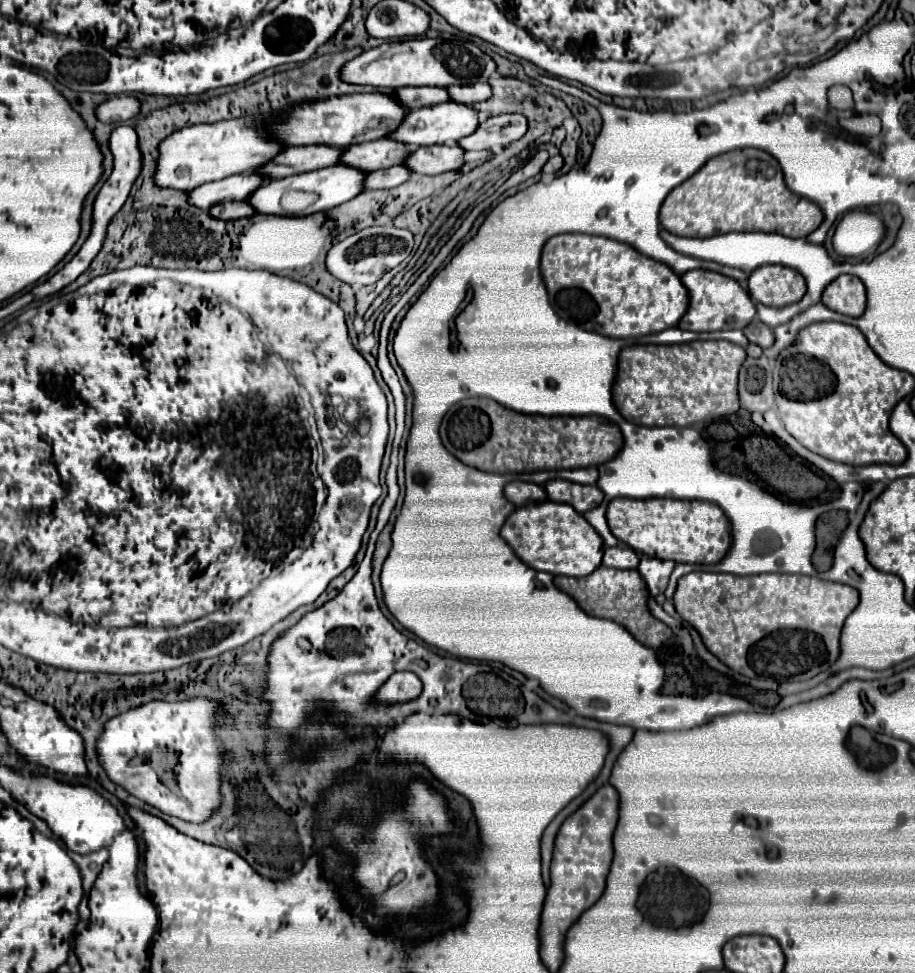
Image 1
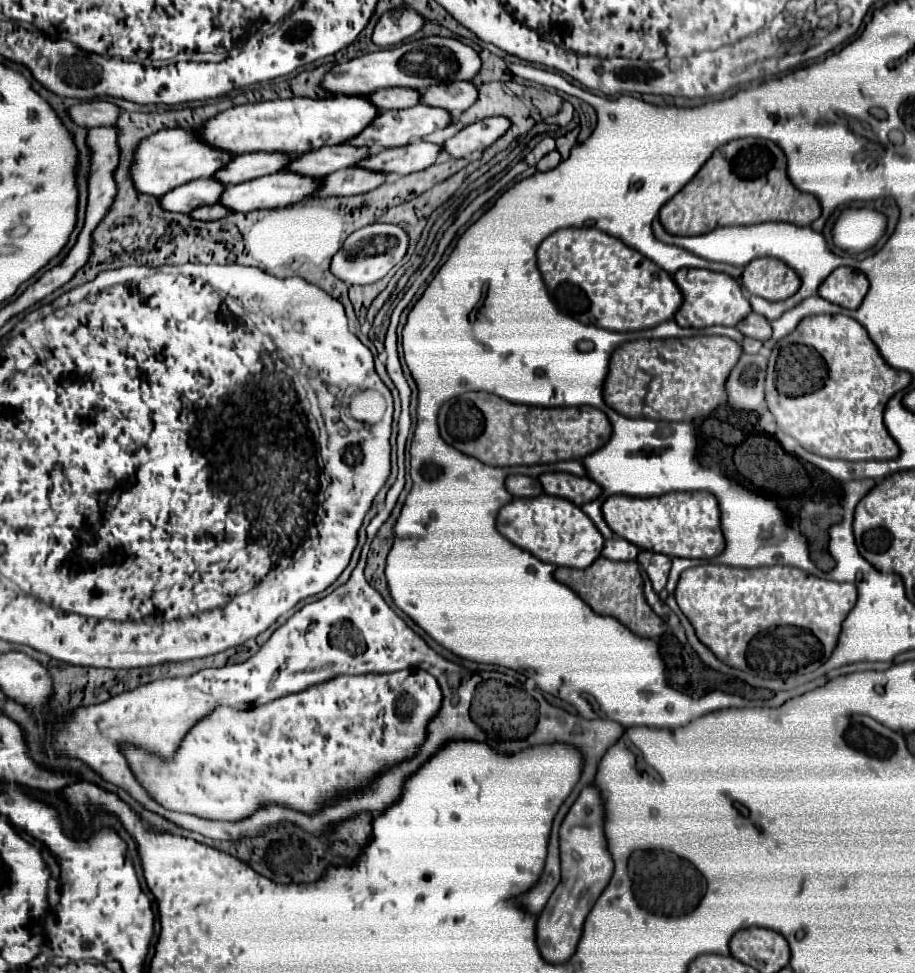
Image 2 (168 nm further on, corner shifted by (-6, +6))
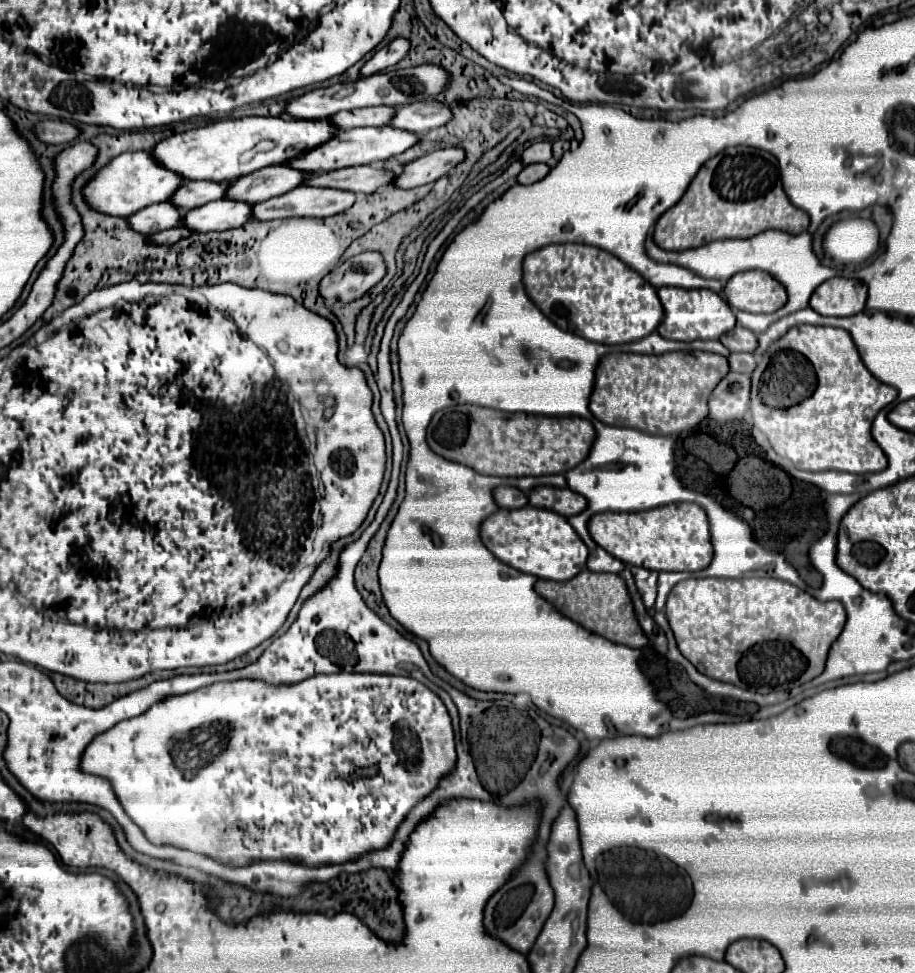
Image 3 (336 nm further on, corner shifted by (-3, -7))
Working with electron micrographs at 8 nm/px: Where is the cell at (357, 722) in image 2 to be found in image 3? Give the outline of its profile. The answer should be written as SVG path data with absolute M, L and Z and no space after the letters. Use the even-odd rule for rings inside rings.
M319 674L295 686L263 686L263 682L217 682L191 694L167 698L151 706L147 714L123 720L105 734L99 734L91 748L85 750L81 770L105 776L125 812L145 832L153 844L173 844L193 852L205 852L229 866L247 866L251 858L291 858L309 866L347 862L367 850L383 848L391 842L395 828L407 812L427 796L437 780L455 766L453 726L445 704L425 684L405 676L377 676L377 674Z

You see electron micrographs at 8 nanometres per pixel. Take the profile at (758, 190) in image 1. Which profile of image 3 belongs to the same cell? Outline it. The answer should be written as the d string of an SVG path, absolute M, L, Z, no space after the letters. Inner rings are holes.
M735 146L723 150L721 154L713 156L701 166L699 174L689 184L681 202L675 204L657 220L653 236L655 236L655 244L665 250L687 250L721 238L751 238L765 230L783 230L789 234L801 234L807 228L809 228L809 216L803 210L795 208L783 192L777 158L763 150Z

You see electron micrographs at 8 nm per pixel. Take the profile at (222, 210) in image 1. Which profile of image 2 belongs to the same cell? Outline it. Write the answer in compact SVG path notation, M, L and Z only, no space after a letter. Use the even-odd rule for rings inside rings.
M208 205L208 207L200 207L200 209L194 209L192 213L190 213L190 217L194 217L194 219L198 219L198 221L216 221L216 219L220 219L220 217L224 217L226 213L230 213L228 209L224 209L222 205Z

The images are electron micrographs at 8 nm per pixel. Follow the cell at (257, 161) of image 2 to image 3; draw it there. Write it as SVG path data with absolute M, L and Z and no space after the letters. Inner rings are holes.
M191 180L185 182L179 192L175 192L175 198L171 202L175 206L181 206L181 210L193 210L199 208L211 200L225 198L229 190L227 182L211 182L211 180Z

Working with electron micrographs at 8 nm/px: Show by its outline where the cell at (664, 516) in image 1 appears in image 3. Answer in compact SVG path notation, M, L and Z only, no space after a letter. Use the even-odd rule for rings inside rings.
M665 504L645 512L601 512L589 520L593 540L625 564L647 570L703 570L713 560L707 514L697 504Z

